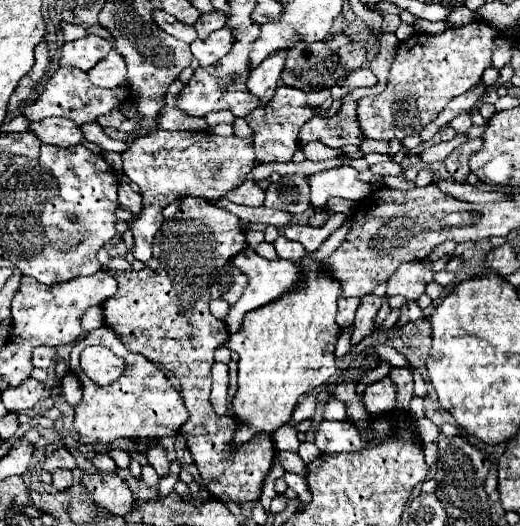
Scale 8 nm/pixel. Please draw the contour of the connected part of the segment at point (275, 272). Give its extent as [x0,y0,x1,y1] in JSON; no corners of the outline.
[225,248,299,332]

